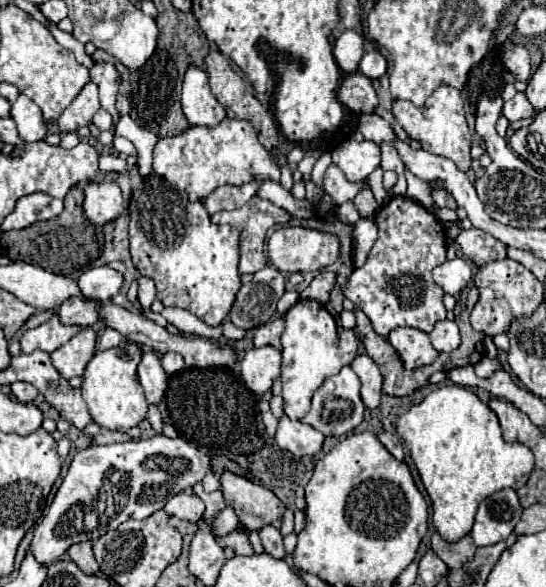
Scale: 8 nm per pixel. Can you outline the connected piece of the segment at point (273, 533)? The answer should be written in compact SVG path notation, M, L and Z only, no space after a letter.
M263 526L259 530L259 538L263 542L263 548L267 554L271 554L273 558L285 558L285 550L283 550L283 536L277 528L273 526Z

